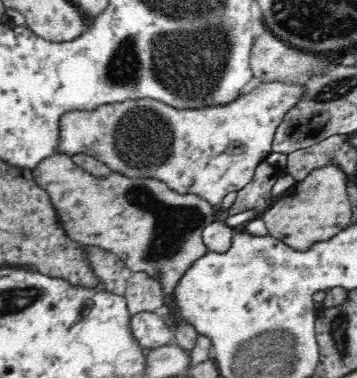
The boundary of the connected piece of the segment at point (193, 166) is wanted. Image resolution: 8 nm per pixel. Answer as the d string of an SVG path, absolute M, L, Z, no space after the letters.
M271 82L262 83L255 90L226 105L179 110L156 100L137 98L127 100L127 104L115 104L115 108L99 107L99 112L71 111L71 116L63 120L58 149L67 155L91 155L104 162L112 171L128 177L155 177L179 194L197 195L212 207L218 208L229 192L239 192L249 186L257 168L274 151L271 144L274 143L279 124L305 96L306 89L299 82Z

